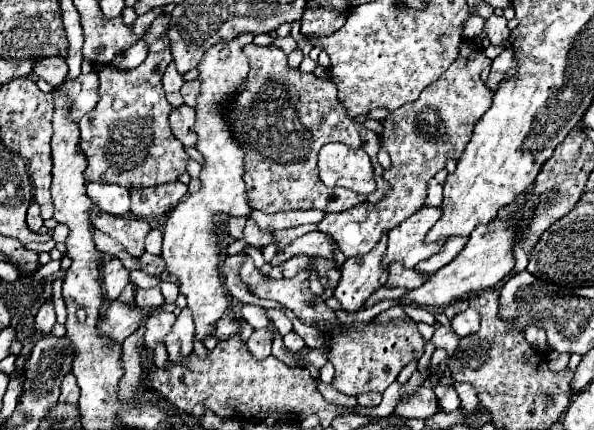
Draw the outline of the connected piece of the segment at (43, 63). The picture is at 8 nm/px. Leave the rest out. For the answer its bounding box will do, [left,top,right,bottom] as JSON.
[35,57,67,87]

